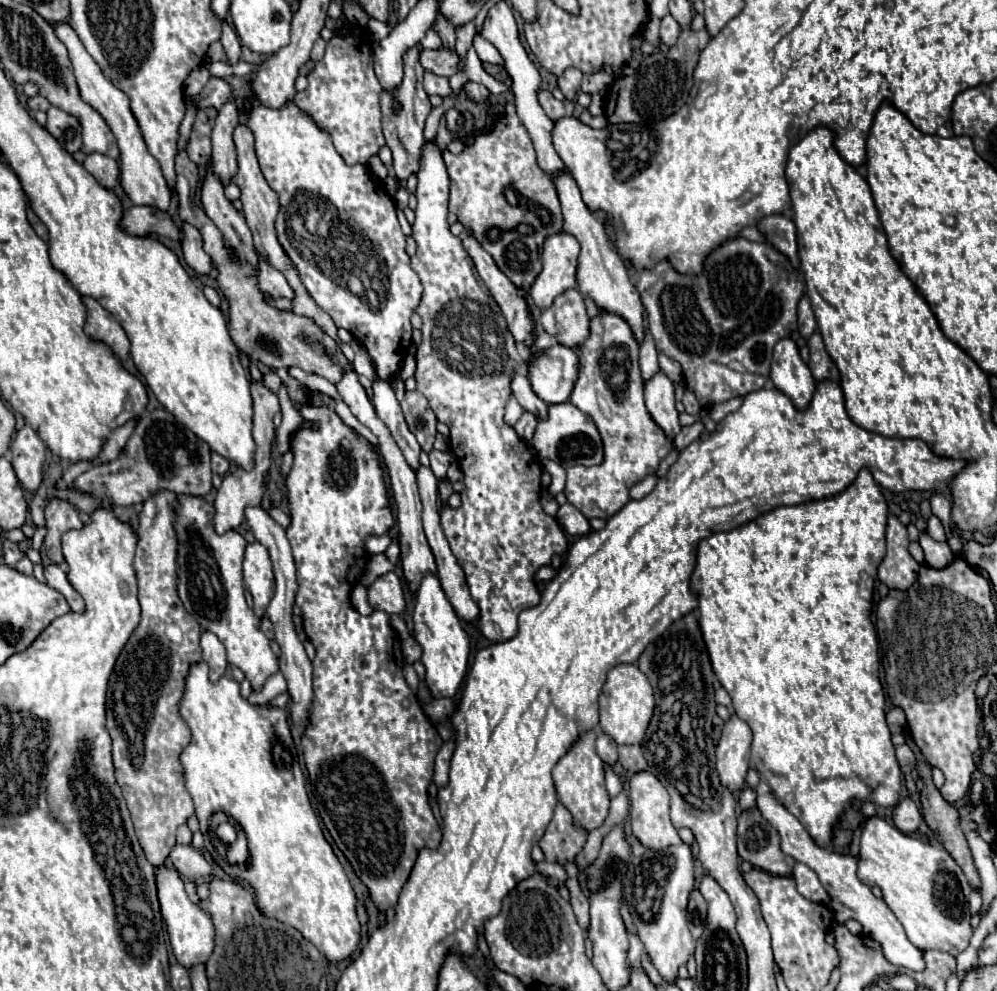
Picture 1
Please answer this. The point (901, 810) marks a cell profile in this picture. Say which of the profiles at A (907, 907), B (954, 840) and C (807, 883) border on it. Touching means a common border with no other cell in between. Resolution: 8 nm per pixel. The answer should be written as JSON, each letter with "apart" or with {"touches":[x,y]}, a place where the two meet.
{"A":{"touches":[903,832]},"B":{"touches":[921,812]},"C":"apart"}

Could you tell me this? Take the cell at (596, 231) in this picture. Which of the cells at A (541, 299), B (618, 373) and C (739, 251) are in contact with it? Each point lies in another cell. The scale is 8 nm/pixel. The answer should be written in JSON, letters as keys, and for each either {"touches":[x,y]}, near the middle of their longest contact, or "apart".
{"A":{"touches":[578,255]},"B":{"touches":[623,318]},"C":{"touches":[638,294]}}

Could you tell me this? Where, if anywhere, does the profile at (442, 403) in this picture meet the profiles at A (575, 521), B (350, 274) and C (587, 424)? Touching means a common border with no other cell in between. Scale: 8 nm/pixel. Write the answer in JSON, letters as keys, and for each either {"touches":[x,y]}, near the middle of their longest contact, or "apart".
{"A":{"touches":[561,526]},"B":{"touches":[419,282]},"C":{"touches":[533,451]}}

